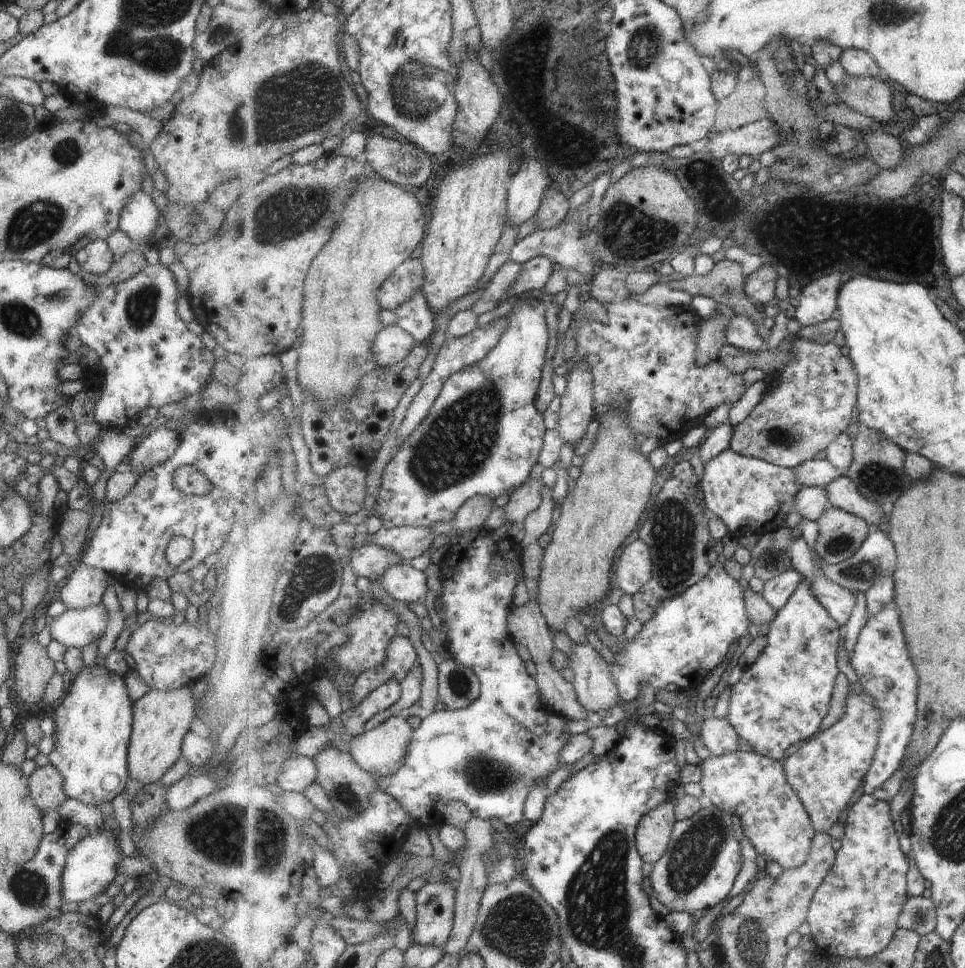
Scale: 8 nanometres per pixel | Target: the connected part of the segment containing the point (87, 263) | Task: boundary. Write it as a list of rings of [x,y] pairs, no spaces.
[[[103,239],[85,240],[73,249],[72,255],[78,265],[90,274],[103,274],[114,260]]]

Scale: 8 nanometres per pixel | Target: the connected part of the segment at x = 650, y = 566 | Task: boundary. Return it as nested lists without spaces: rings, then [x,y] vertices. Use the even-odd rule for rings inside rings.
[[[634,537],[624,547],[616,565],[616,584],[624,593],[634,597],[646,588],[654,577],[654,560],[650,546]]]

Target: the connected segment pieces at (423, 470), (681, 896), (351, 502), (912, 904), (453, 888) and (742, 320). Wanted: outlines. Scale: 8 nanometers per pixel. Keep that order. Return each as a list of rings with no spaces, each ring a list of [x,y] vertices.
[[[522,299],[505,318],[508,320],[508,327],[505,329],[500,343],[489,353],[489,356],[482,360],[479,364],[464,368],[462,371],[455,373],[443,385],[440,395],[434,402],[433,408],[427,414],[426,419],[419,425],[406,440],[405,444],[397,450],[390,462],[384,469],[381,479],[381,489],[375,496],[375,510],[382,520],[382,524],[386,529],[395,527],[432,527],[438,522],[453,521],[457,516],[459,509],[466,504],[470,498],[474,496],[486,496],[491,498],[499,498],[501,494],[512,490],[513,494],[516,488],[519,488],[524,482],[529,480],[533,466],[539,463],[540,454],[543,450],[544,438],[546,436],[545,420],[543,420],[542,412],[537,410],[536,400],[538,390],[542,381],[543,369],[545,364],[545,354],[547,354],[547,346],[549,346],[549,330],[547,330],[547,318],[545,318],[545,310],[540,308],[541,301],[536,299]]]
[[[710,805],[695,816],[675,823],[670,848],[653,867],[650,881],[656,898],[670,911],[693,914],[729,898],[741,872],[741,844],[733,832],[733,815]]]
[[[349,466],[337,469],[323,478],[331,506],[345,515],[357,514],[365,502],[367,468]]]
[[[922,895],[907,899],[899,917],[899,929],[909,929],[923,936],[934,933],[937,925],[938,912],[933,899]]]
[[[449,880],[428,883],[417,892],[418,919],[412,938],[415,944],[444,950],[454,932],[457,897],[457,885]]]
[[[737,315],[728,326],[727,343],[737,348],[761,352],[767,350],[767,344],[758,331],[752,318]]]

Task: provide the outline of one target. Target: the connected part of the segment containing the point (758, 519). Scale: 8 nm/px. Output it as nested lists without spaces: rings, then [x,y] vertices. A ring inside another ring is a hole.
[[[729,448],[705,464],[702,487],[707,506],[722,518],[730,535],[760,536],[787,526],[787,516],[798,505],[798,493],[804,486],[795,469],[777,466],[757,457],[746,457]]]

